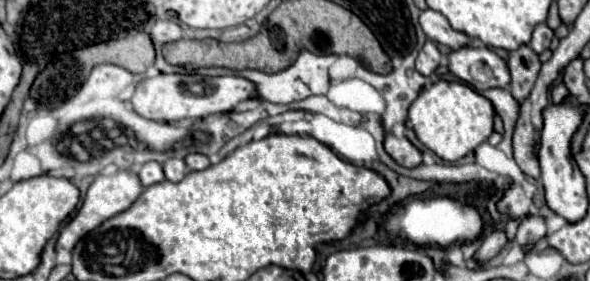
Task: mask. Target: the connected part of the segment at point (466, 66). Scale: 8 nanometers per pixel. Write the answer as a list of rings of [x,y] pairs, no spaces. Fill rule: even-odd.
[[[461,47],[449,55],[449,71],[477,91],[507,87],[511,75],[507,63],[487,47]]]

